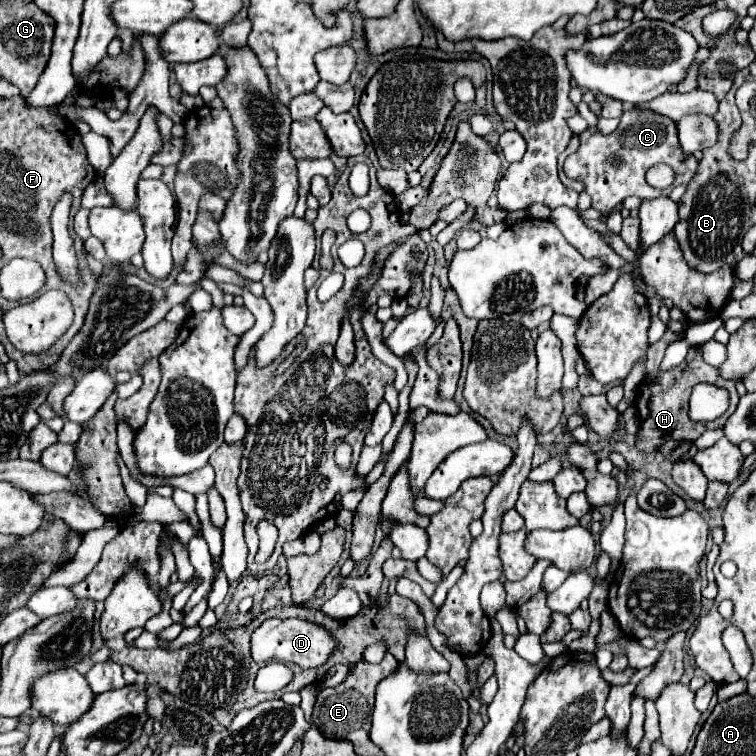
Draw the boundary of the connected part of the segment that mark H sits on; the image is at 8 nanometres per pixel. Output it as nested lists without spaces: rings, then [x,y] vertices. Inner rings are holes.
[[[666,330],[666,334],[648,348],[648,360],[646,360],[646,376],[644,380],[648,382],[646,390],[650,390],[650,400],[648,400],[648,406],[642,406],[642,396],[638,396],[636,400],[636,406],[640,410],[640,440],[636,442],[636,448],[638,450],[644,450],[646,454],[650,452],[658,452],[668,440],[688,440],[688,442],[694,442],[702,432],[706,432],[706,424],[704,422],[692,422],[690,416],[688,416],[688,400],[690,400],[690,394],[692,394],[692,386],[696,384],[712,384],[712,386],[718,386],[718,388],[726,388],[730,392],[730,406],[726,410],[726,416],[730,416],[730,412],[736,410],[736,404],[738,404],[738,394],[736,394],[736,388],[734,388],[734,380],[728,380],[724,382],[724,378],[720,378],[718,370],[704,364],[702,356],[690,348],[688,350],[688,356],[686,360],[672,368],[670,372],[664,372],[664,374],[658,374],[656,368],[662,360],[662,354],[666,350],[666,346],[670,342],[678,340],[676,334],[672,330]]]

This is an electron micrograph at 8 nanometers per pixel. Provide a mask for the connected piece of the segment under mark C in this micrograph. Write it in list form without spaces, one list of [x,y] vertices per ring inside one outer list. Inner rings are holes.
[[[628,108],[622,114],[620,126],[604,136],[596,126],[590,126],[580,134],[580,148],[566,158],[564,172],[568,178],[580,180],[586,186],[586,194],[592,198],[592,208],[600,210],[602,214],[610,212],[616,204],[620,204],[626,196],[638,196],[638,198],[658,198],[666,196],[672,188],[680,184],[688,184],[698,168],[698,160],[692,154],[684,154],[678,142],[676,122],[670,118],[664,118],[660,114],[654,114],[650,110],[640,108]],[[610,156],[620,156],[620,164],[610,164]],[[654,164],[668,164],[676,172],[676,180],[668,190],[654,190],[644,180],[644,174]]]

